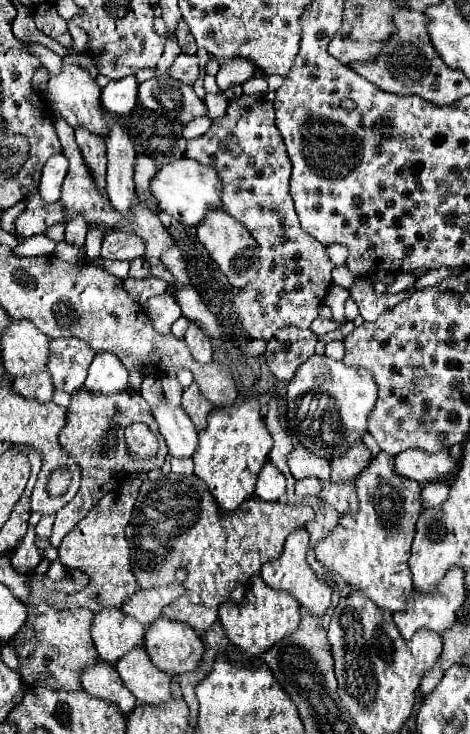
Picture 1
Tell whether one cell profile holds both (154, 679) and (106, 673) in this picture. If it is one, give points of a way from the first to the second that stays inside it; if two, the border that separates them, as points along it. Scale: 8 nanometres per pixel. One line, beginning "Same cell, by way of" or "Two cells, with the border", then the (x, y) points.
Two cells, with the border (115, 664), (125, 687), (135, 695), (138, 704)

